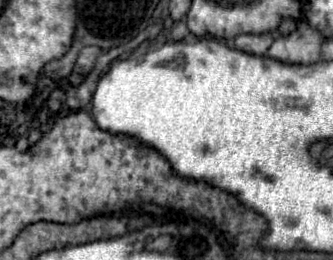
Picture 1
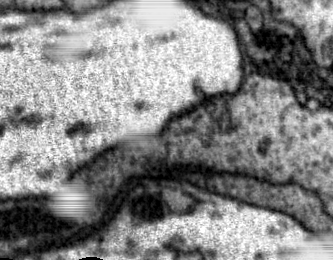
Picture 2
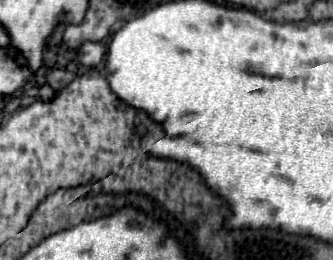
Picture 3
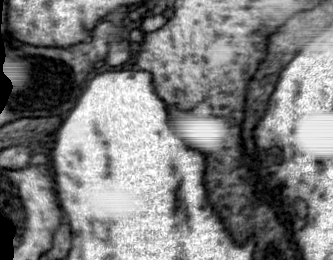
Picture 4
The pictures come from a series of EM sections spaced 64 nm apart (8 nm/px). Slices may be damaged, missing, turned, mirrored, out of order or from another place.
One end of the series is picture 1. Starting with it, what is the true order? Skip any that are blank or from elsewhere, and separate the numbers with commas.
1, 2, 4, 3

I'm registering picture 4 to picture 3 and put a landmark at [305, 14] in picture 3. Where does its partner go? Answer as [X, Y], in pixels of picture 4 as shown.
[59, 259]

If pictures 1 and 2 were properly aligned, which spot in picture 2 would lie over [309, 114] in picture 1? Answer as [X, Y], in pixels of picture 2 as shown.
[22, 65]

